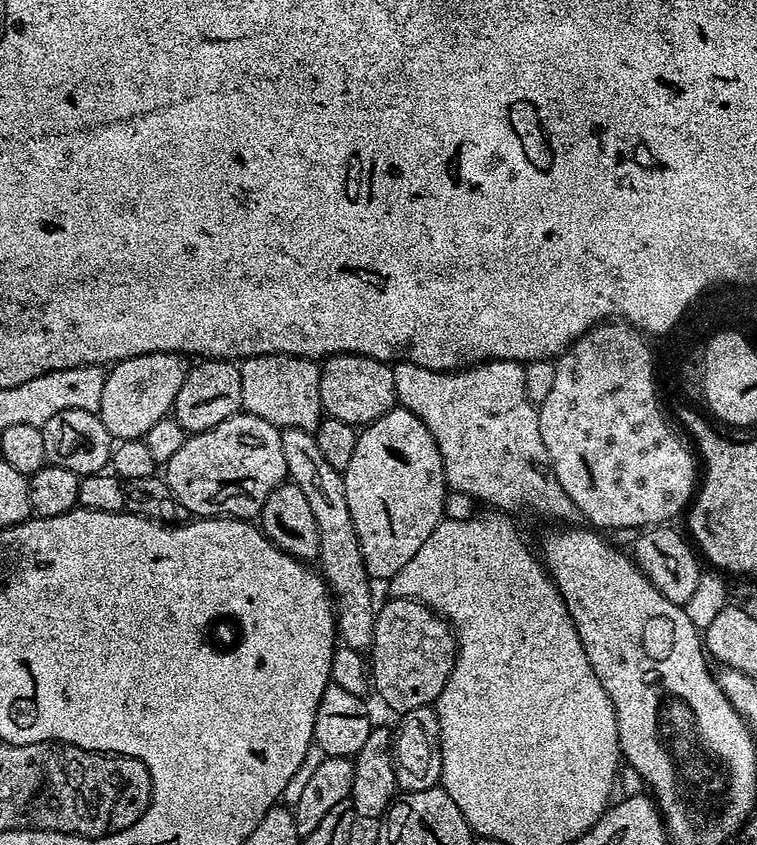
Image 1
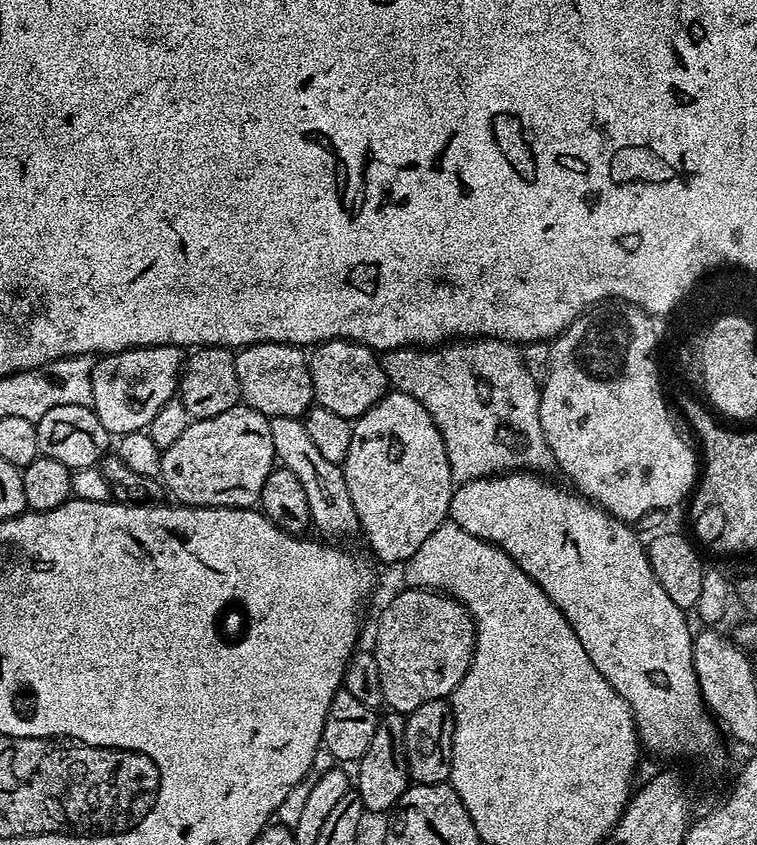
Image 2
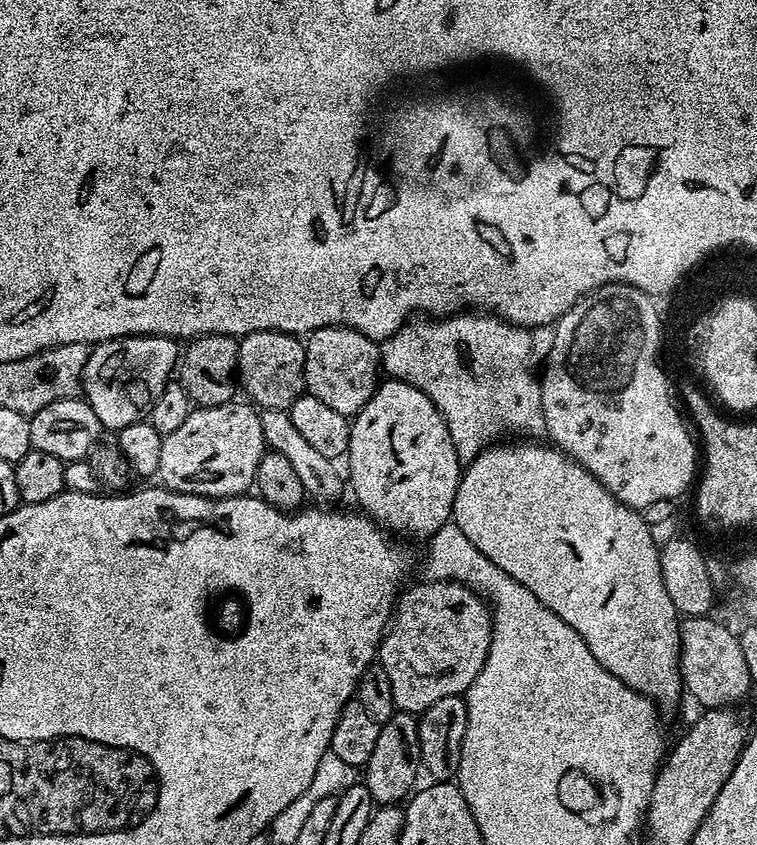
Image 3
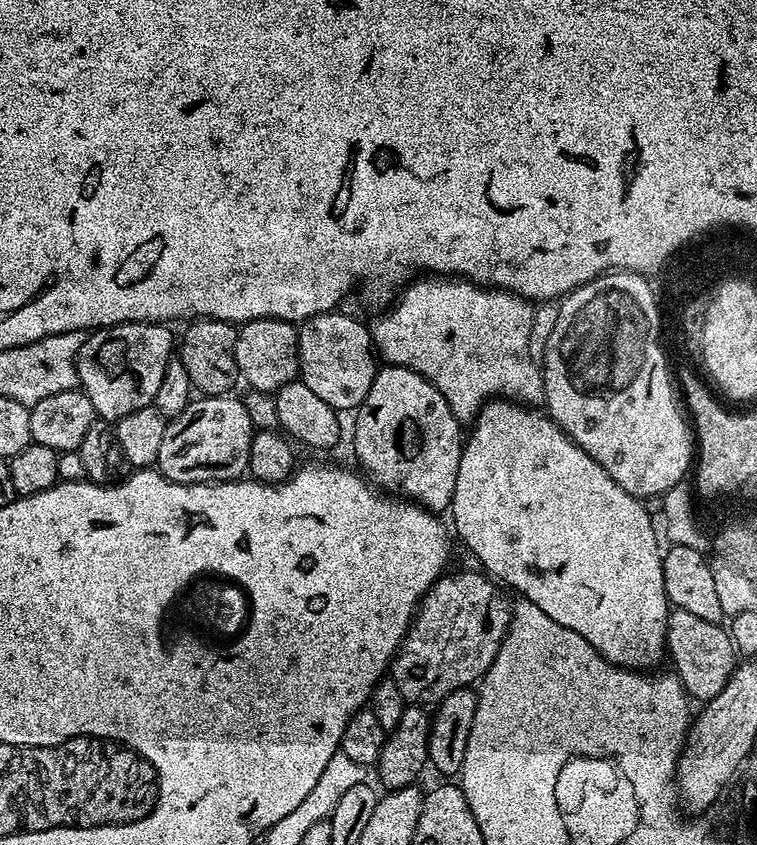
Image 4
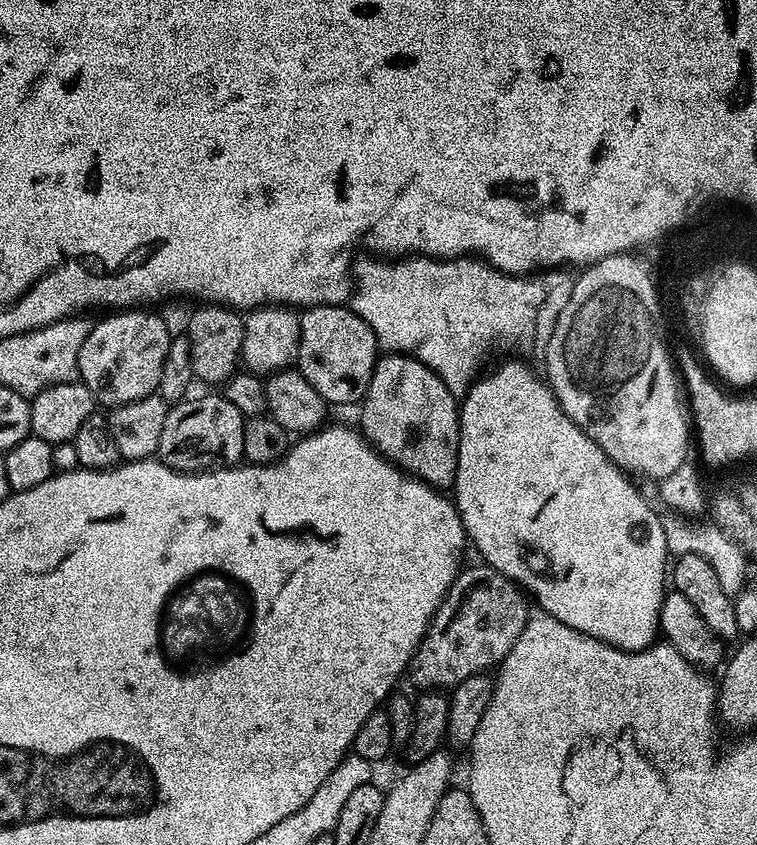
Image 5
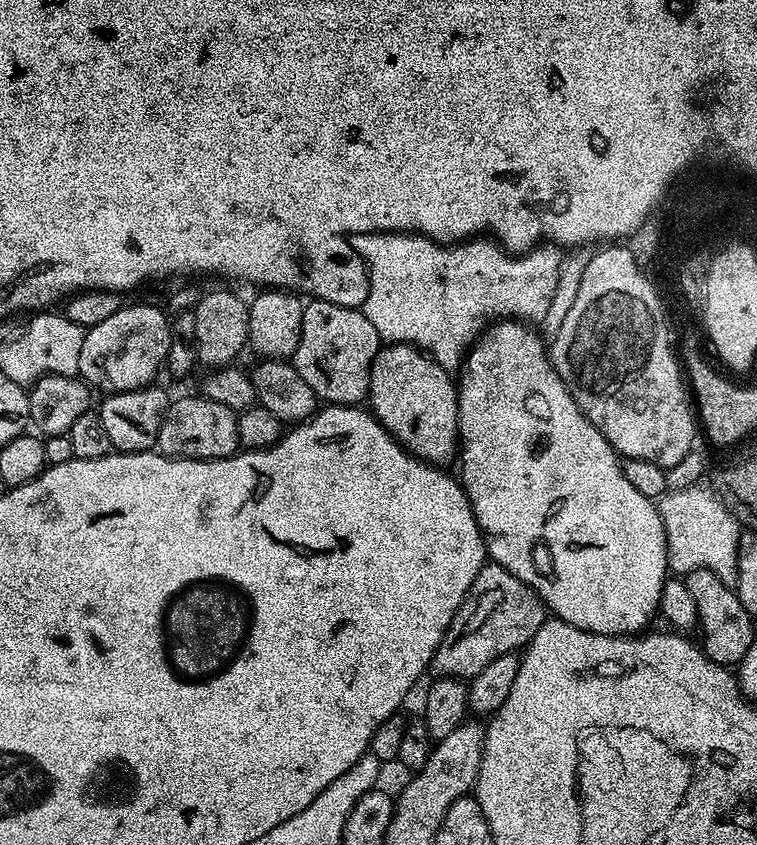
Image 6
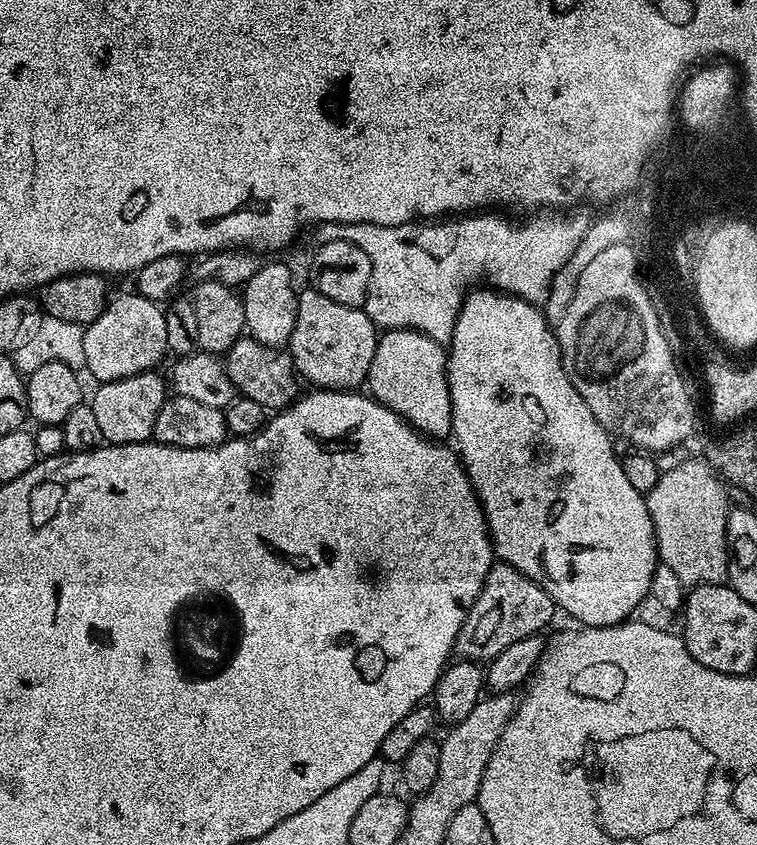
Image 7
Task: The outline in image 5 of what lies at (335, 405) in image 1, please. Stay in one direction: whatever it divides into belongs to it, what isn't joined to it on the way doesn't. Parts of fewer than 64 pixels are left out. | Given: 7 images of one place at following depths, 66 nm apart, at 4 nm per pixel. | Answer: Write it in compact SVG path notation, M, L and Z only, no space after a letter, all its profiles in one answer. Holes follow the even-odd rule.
M315 304L313 308L300 312L298 370L329 405L355 405L363 401L377 359L378 345L374 330L370 330L370 326L366 326L366 322L351 307Z

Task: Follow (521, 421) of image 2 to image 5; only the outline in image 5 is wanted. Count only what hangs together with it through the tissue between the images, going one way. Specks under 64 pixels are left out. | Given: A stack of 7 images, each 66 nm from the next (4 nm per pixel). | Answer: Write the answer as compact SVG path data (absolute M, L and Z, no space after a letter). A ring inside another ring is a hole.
M413 255L411 258L400 258L397 259L395 262L388 262L392 264L383 264L383 259L380 258L368 258L372 260L360 260L357 262L355 261L354 264L354 276L356 272L356 280L358 283L361 284L364 289L361 290L360 296L356 296L353 298L352 301L350 301L350 307L352 311L357 312L358 315L361 316L361 318L366 322L366 326L370 326L370 330L374 330L374 334L376 335L376 342L377 345L385 353L388 354L399 354L402 356L413 356L418 360L421 360L421 362L431 370L434 374L438 374L442 378L442 382L446 382L446 386L450 391L452 391L453 396L460 398L463 397L464 393L468 391L469 388L473 387L474 381L481 375L482 369L485 367L483 366L484 363L488 360L488 355L491 354L492 351L495 350L495 348L504 348L507 346L507 344L516 344L519 342L520 339L523 338L523 336L531 337L533 333L536 331L536 316L539 314L540 307L542 306L545 299L547 299L549 294L549 289L547 287L544 288L544 284L540 280L540 278L533 278L531 275L526 276L511 276L510 274L506 274L505 272L500 272L497 270L497 268L493 268L491 264L485 262L483 259L480 258L461 258L458 260L433 260L431 256L417 256Z

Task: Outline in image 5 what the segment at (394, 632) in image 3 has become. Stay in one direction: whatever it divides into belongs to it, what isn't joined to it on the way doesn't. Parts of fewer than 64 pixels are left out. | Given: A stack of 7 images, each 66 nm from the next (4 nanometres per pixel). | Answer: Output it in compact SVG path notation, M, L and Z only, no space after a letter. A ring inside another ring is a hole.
M488 574L485 580L480 580L464 596L464 601L456 608L456 613L448 620L445 628L433 626L429 628L428 635L420 642L420 649L416 651L410 665L410 680L417 684L420 690L451 690L466 678L487 673L487 668L495 669L503 664L506 654L518 642L522 630L528 625L530 611L529 601L519 584L499 574Z

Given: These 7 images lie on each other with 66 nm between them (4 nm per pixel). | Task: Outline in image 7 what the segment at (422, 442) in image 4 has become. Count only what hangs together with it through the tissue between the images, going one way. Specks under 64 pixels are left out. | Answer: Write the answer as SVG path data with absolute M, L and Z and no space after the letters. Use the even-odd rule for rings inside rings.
M390 328L377 339L366 388L372 399L397 412L424 437L444 438L452 430L447 371L448 353L445 345L434 342L434 338L415 332L412 328Z

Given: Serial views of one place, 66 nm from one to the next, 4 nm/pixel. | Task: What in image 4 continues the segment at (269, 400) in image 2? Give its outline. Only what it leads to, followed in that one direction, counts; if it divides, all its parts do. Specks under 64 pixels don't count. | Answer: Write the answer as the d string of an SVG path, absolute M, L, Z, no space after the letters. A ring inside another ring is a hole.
M262 318L239 325L236 333L236 366L239 375L253 392L275 394L300 374L297 325L290 320Z

